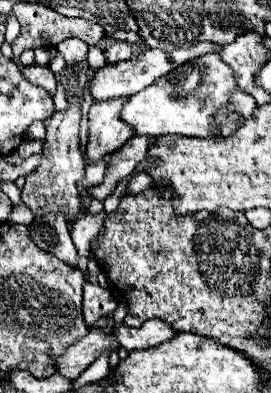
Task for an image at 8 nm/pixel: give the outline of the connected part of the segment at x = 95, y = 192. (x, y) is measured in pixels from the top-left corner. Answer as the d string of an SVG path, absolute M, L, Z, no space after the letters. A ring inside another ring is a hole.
M130 137L128 143L124 143L118 151L112 153L110 163L106 165L104 181L96 187L90 187L88 195L98 201L104 201L108 195L112 195L118 183L124 181L128 175L132 175L140 165L140 161L146 159L150 143L152 143L150 137Z

